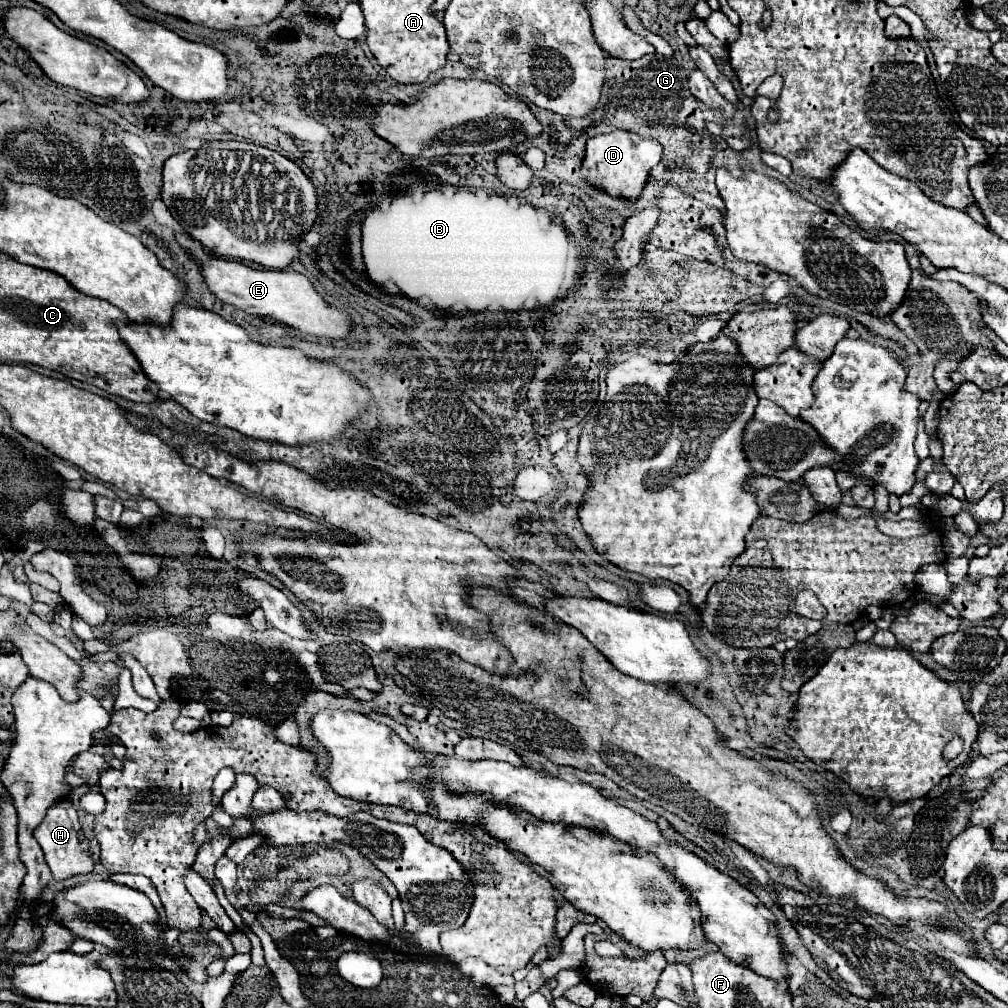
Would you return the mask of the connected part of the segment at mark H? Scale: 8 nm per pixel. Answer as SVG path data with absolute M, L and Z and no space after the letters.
M69 798L55 802L47 810L43 822L35 828L35 840L43 848L43 854L45 854L45 860L49 864L51 872L53 872L53 878L61 880L61 878L69 878L73 874L87 874L93 870L93 860L91 860L91 856L87 856L89 844L83 837L77 810Z

